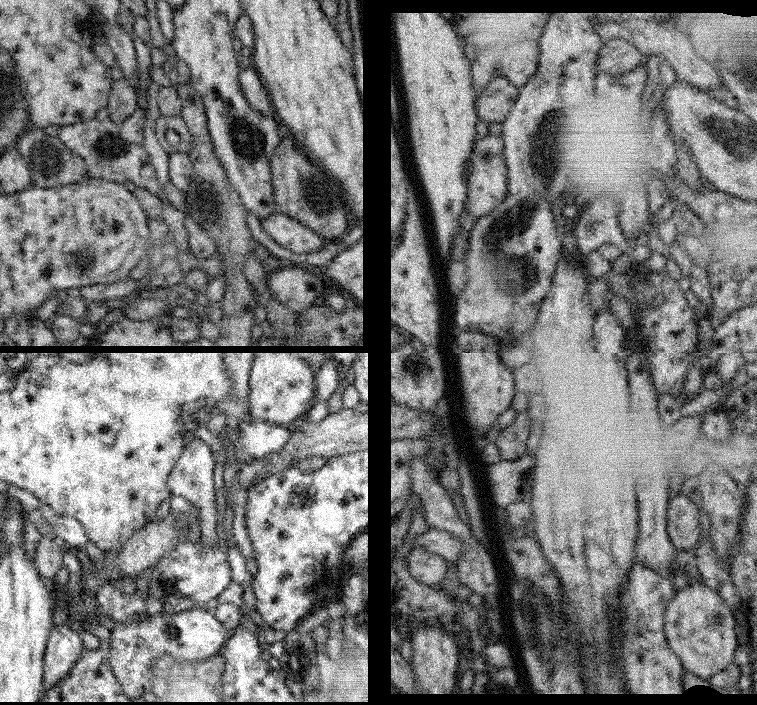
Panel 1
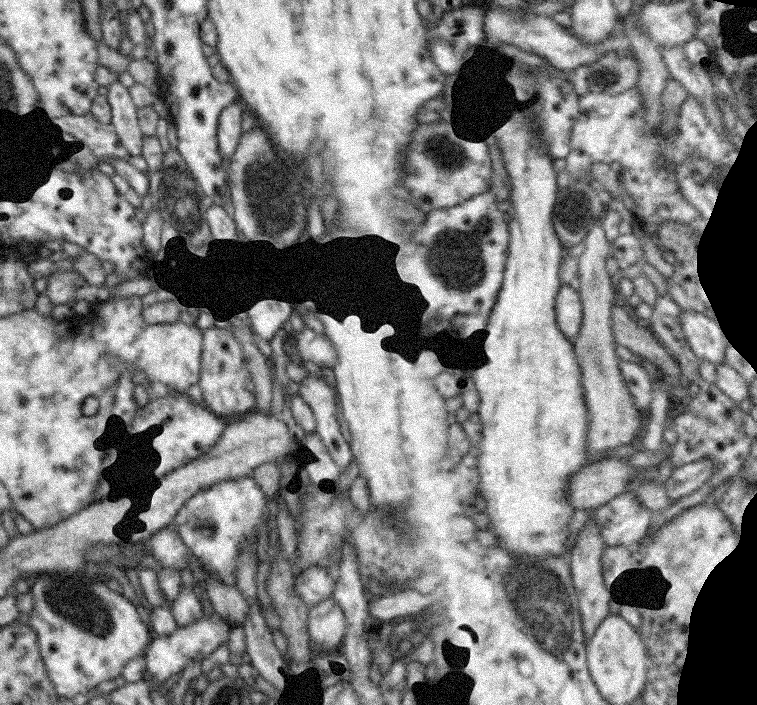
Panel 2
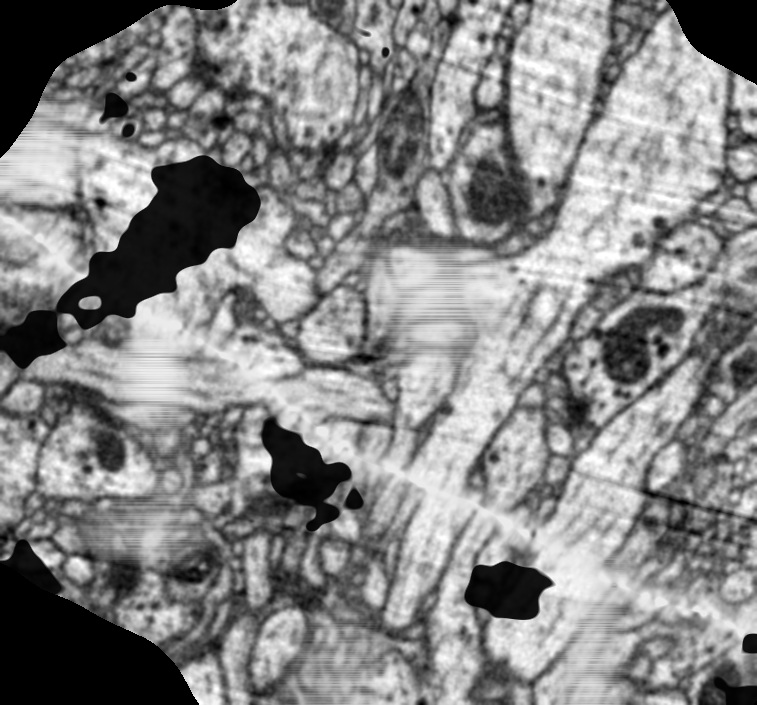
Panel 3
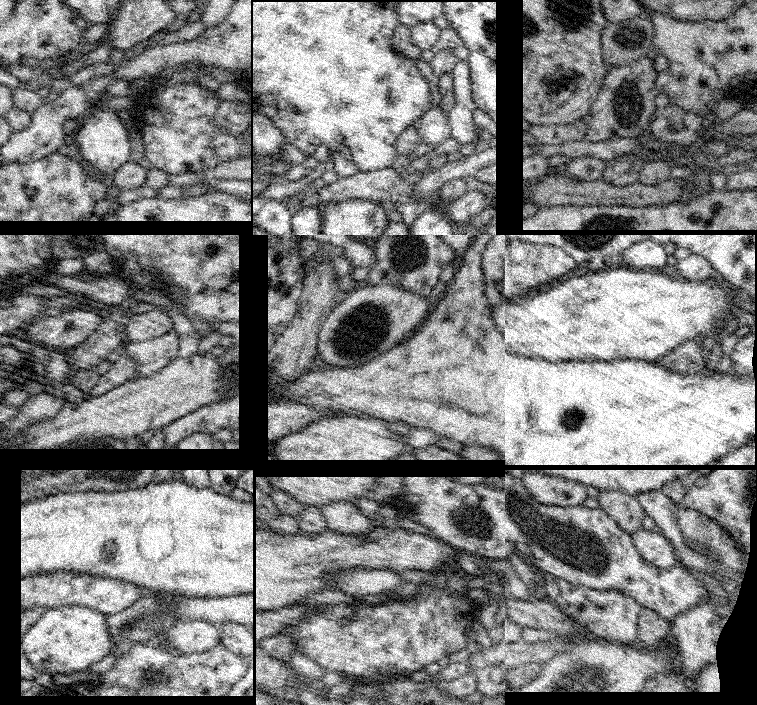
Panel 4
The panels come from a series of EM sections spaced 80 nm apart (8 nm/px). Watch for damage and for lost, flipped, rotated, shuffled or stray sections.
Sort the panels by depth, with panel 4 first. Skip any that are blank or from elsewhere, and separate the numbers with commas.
4, 1, 3, 2

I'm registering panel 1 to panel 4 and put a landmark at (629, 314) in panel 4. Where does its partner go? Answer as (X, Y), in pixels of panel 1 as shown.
(309, 85)

